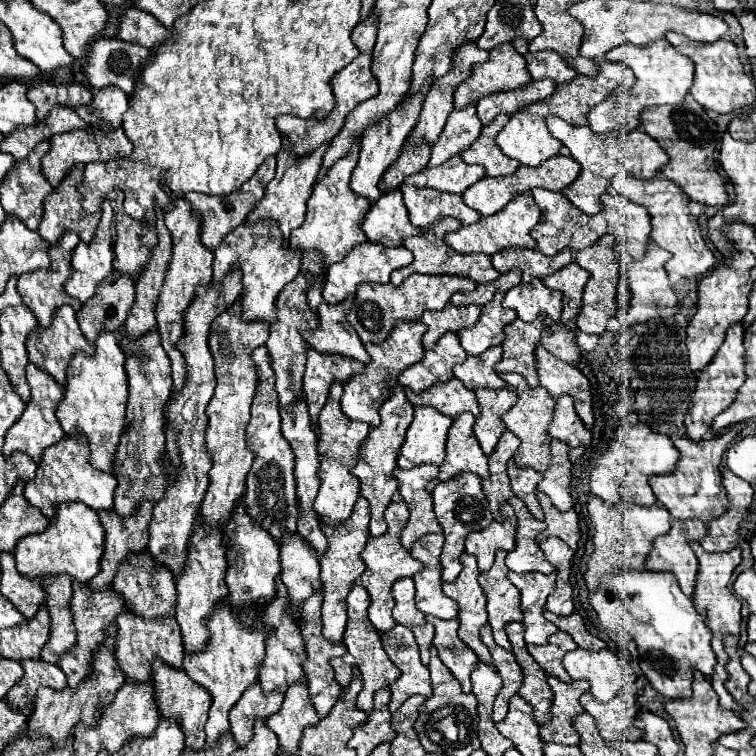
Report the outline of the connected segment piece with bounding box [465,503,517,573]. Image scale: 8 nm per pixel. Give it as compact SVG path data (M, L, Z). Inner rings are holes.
M505 503L501 507L501 515L503 515L503 523L493 521L485 531L477 531L475 535L469 535L469 539L465 539L465 547L469 555L477 557L479 563L479 571L489 571L493 567L495 561L495 553L499 549L511 553L515 549L515 541L517 541L517 517L515 511L509 503Z

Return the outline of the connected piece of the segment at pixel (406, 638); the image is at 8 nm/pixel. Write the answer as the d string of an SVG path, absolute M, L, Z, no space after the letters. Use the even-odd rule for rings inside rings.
M395 625L391 631L381 635L381 641L389 659L401 669L401 677L393 683L393 687L389 687L389 711L395 713L413 695L429 699L433 695L429 669L419 661L419 649L413 633L403 625Z

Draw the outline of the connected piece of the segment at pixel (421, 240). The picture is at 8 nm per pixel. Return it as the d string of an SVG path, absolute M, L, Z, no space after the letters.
M441 219L441 223L437 223L437 227L427 229L423 235L405 239L403 245L413 253L413 263L405 269L393 271L391 285L399 287L413 273L421 273L421 275L459 275L459 277L467 277L467 279L475 281L477 285L495 281L499 277L499 271L493 267L491 257L487 257L487 255L457 255L457 251L453 251L445 243L445 235L451 233L451 231L457 231L459 227L461 227L461 223L457 223L457 219Z

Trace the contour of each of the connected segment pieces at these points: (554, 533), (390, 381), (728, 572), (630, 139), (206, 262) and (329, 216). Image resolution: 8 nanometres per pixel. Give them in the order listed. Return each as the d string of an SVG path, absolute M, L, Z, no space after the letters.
M539 491L539 503L541 503L541 509L545 511L545 523L547 523L545 533L541 533L539 537L541 539L559 537L559 539L563 539L575 551L577 549L577 543L581 539L577 513L573 509L567 511L567 513L557 511L557 507L553 507L551 499L547 495L543 495L541 491Z
M417 321L417 323L399 323L393 331L391 337L381 343L381 345L365 345L367 353L371 355L371 363L365 365L365 371L361 375L355 375L343 389L341 397L341 411L353 419L353 421L367 421L371 427L377 427L381 423L379 419L379 409L381 405L391 397L393 389L397 387L397 377L405 367L411 367L415 363L421 363L425 357L421 337L427 331L427 327Z
M693 543L691 545L697 559L699 559L699 577L697 577L697 599L693 599L695 607L699 609L707 609L707 623L709 623L709 629L713 633L713 639L711 639L711 645L713 645L713 651L717 655L717 665L715 665L715 673L711 677L711 683L713 683L713 689L715 693L719 695L719 705L723 709L731 709L731 711L737 711L737 713L743 713L745 707L741 707L727 691L725 687L725 681L729 679L729 673L725 669L727 661L729 661L729 655L725 653L725 645L723 645L723 639L729 637L729 635L735 635L739 637L741 633L741 603L739 599L733 595L731 591L731 575L733 575L733 569L741 563L741 551L739 549L733 549L729 553L705 553L703 547L699 543Z
M549 117L547 127L551 135L557 137L569 149L571 157L581 165L579 179L573 185L569 185L563 193L569 197L569 201L575 207L579 207L587 215L601 211L601 205L603 205L601 195L607 193L607 187L617 173L629 173L637 179L649 181L657 177L657 173L661 171L661 167L665 167L665 163L669 163L667 153L657 145L653 137L649 137L641 129L613 133L613 135L595 135L589 127L573 127L559 117Z
M179 199L177 207L173 207L173 211L169 215L165 215L165 225L173 237L173 259L169 263L169 271L167 271L159 301L157 301L157 331L161 335L163 349L171 359L173 391L177 393L177 391L181 391L181 387L187 381L187 365L185 365L181 351L177 349L179 339L185 335L183 315L185 315L189 303L193 303L193 299L197 295L197 287L211 283L213 253L207 247L201 247L201 241L197 239L197 223L193 223L193 215L189 215L189 207L185 207L185 199Z
M353 143L353 151L347 155L347 159L339 159L325 175L325 179L315 187L311 199L307 201L307 217L301 227L291 231L289 237L289 247L293 251L319 251L321 253L321 263L329 267L331 263L337 263L345 259L345 255L357 247L357 243L365 243L367 237L361 229L361 223L365 221L365 215L369 213L369 203L365 199L357 199L349 191L349 177L353 167L357 165L357 155L359 155L359 143Z

